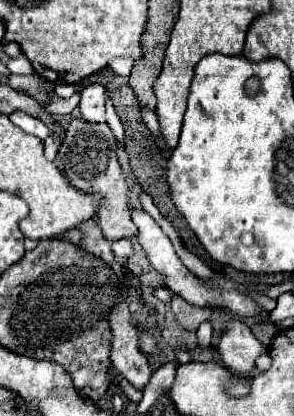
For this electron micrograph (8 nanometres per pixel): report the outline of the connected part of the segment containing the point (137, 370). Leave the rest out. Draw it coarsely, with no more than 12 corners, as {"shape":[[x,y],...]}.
{"shape":[[127,304],[113,308],[111,362],[137,390],[149,384],[151,368],[137,350],[137,328]]}

